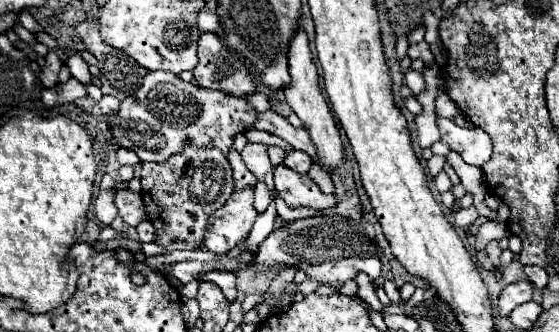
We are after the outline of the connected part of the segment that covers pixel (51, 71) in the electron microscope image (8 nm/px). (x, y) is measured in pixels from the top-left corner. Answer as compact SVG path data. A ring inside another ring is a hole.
M49 51L47 55L45 55L45 67L43 67L43 71L41 71L41 79L43 79L43 85L45 87L53 87L59 79L59 69L61 69L61 65L63 65L63 61L53 53L53 51Z

